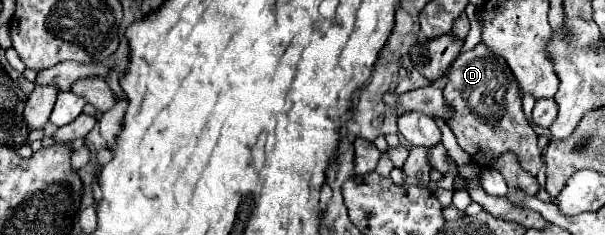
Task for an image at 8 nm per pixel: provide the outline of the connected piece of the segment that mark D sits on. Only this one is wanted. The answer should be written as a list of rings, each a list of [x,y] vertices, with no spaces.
[[[476,45],[474,49],[456,57],[452,67],[448,69],[448,85],[444,87],[446,101],[454,107],[452,121],[448,127],[458,139],[458,145],[472,157],[484,157],[484,161],[492,161],[504,153],[514,153],[520,167],[536,177],[542,167],[542,151],[538,149],[538,135],[528,125],[522,99],[518,93],[516,79],[506,67],[504,59],[496,59],[484,45]]]

